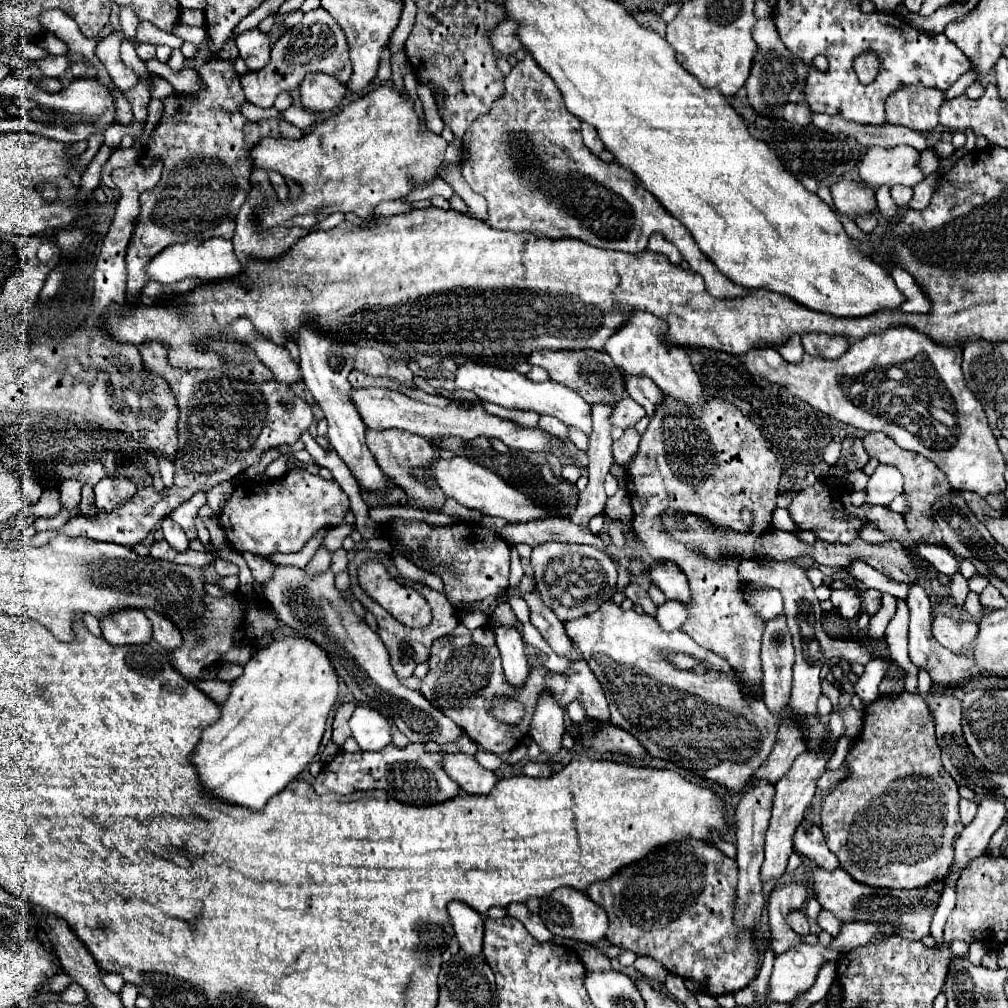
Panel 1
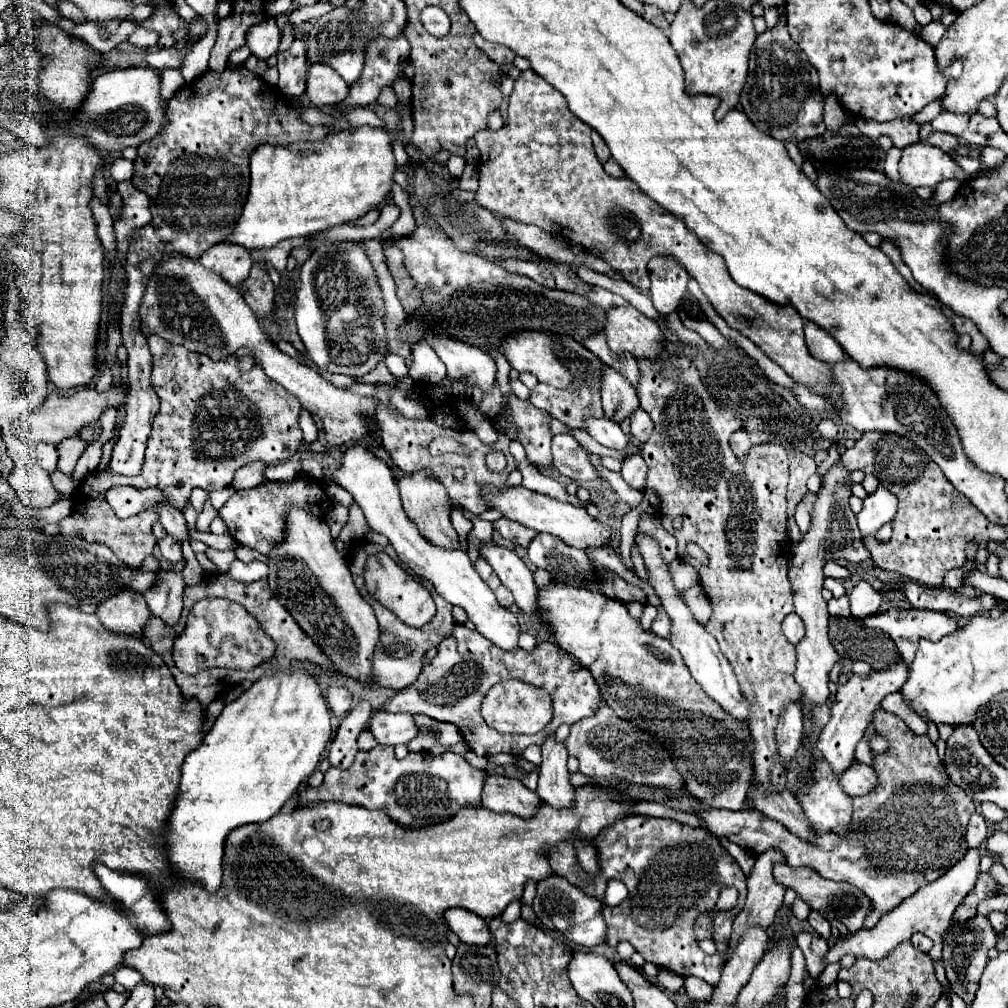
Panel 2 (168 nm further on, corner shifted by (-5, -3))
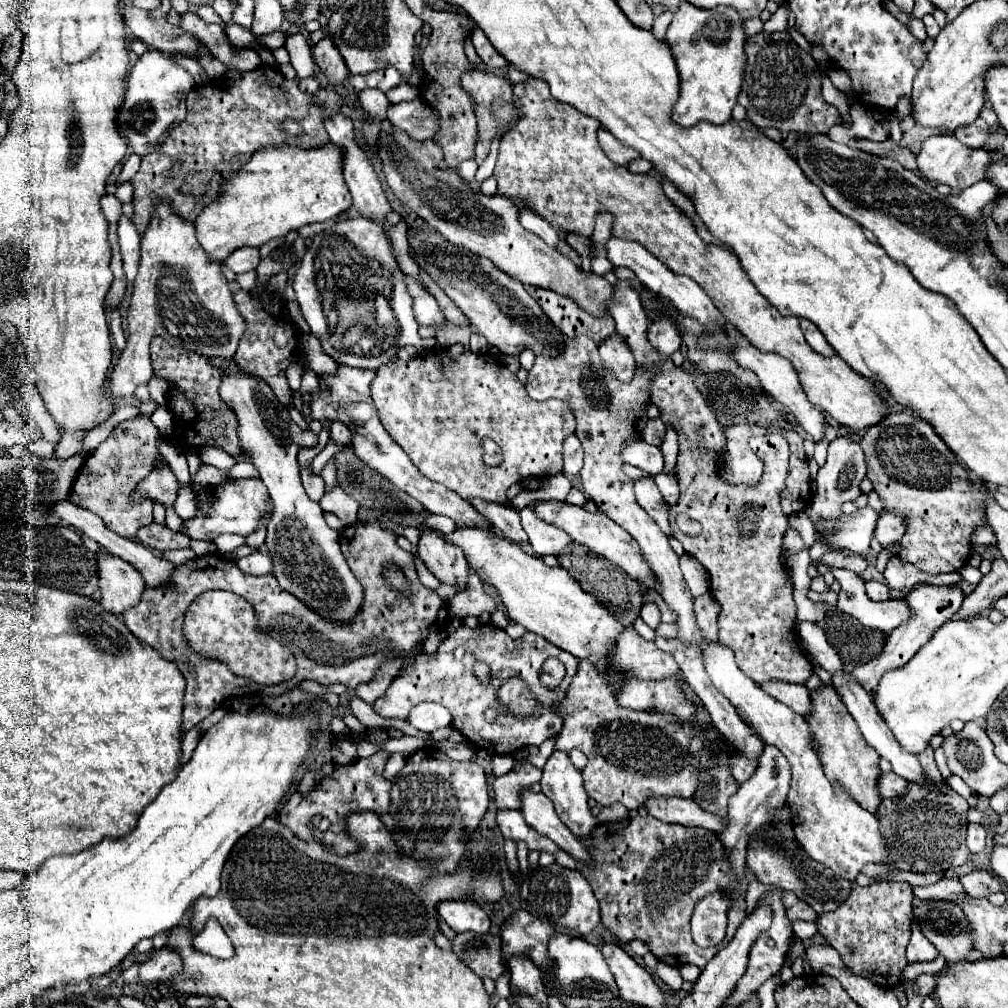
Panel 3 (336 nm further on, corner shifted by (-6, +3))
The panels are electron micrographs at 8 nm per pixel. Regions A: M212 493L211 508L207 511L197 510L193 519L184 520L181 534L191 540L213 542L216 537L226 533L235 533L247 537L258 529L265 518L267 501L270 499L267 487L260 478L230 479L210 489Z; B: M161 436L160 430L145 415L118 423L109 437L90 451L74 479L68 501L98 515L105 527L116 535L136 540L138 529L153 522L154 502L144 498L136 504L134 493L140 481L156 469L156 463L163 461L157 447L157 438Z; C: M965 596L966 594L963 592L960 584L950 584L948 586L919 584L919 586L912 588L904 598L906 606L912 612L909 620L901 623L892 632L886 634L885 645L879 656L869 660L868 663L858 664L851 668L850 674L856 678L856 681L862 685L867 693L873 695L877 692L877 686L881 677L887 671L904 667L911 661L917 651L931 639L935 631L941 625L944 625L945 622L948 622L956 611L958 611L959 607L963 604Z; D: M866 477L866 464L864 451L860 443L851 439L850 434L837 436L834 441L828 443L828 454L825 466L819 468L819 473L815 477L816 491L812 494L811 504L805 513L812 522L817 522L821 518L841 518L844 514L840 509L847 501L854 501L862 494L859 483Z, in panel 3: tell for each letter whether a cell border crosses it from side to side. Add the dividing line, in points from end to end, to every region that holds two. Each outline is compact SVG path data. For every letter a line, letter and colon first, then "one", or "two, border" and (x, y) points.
A: one
B: one
C: one
D: one

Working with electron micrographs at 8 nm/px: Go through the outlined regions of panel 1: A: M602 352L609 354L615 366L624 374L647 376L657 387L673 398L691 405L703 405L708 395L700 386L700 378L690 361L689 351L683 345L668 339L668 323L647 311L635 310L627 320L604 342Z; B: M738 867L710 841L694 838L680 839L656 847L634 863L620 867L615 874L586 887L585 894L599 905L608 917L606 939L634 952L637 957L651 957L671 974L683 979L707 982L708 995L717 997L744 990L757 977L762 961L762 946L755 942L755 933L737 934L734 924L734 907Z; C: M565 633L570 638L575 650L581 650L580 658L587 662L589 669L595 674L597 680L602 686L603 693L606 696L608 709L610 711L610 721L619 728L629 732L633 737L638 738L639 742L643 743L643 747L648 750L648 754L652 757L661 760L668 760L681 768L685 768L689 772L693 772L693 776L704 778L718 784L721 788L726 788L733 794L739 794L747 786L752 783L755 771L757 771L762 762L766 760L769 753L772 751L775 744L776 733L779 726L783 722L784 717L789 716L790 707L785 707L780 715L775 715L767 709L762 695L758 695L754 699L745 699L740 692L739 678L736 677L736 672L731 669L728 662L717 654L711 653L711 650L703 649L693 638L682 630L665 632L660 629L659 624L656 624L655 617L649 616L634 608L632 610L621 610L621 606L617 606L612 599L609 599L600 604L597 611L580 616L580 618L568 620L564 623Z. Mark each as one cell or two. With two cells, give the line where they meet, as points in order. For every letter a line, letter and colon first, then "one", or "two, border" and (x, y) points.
A: one
B: one
C: one

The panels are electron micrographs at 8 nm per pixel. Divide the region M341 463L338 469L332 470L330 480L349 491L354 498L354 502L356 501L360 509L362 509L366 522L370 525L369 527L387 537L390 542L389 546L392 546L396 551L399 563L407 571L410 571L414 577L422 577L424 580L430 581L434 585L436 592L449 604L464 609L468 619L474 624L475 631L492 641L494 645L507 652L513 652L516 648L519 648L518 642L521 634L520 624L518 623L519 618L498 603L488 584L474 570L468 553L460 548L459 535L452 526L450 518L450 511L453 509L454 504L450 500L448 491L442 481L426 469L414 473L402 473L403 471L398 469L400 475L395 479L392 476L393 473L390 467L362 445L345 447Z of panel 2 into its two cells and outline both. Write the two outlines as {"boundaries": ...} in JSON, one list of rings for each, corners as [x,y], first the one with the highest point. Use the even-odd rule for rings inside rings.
{"boundaries":[[[[362,445],[345,447],[341,463],[338,469],[332,470],[330,480],[349,491],[354,502],[362,509],[369,527],[387,537],[389,546],[396,551],[399,563],[414,577],[430,581],[436,592],[449,604],[464,609],[468,619],[474,624],[475,631],[494,645],[507,652],[519,648],[519,618],[498,603],[488,584],[474,570],[473,563],[464,549],[441,548],[441,545],[433,544],[420,534],[416,523],[409,520],[404,512],[398,484],[390,467]]],[[[398,469],[398,471],[400,471],[400,475],[396,477],[395,481],[398,484],[404,512],[408,515],[409,520],[416,523],[420,534],[423,534],[425,539],[432,541],[433,544],[441,545],[441,548],[460,548],[459,535],[452,526],[450,518],[450,511],[454,504],[450,500],[448,491],[442,481],[426,469],[414,473],[402,473],[401,469]]]]}

